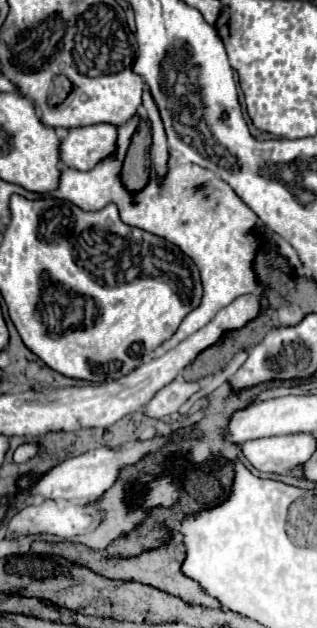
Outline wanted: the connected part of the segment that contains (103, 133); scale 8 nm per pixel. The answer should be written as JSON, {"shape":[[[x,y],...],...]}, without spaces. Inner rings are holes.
{"shape":[[[110,123],[70,129],[68,137],[60,143],[60,159],[64,165],[78,171],[94,169],[102,159],[118,149],[118,129]]]}

